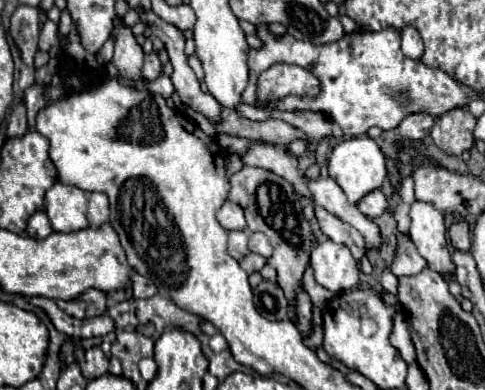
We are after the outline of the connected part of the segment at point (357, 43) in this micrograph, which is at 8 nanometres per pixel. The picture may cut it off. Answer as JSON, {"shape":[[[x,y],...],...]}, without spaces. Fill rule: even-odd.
{"shape":[[[268,23],[256,25],[256,35],[262,41],[262,47],[248,51],[250,73],[242,101],[254,105],[256,79],[272,63],[300,65],[320,79],[320,95],[314,99],[284,97],[276,103],[270,103],[270,107],[284,111],[320,111],[342,127],[344,137],[364,135],[370,127],[380,127],[386,131],[396,129],[400,121],[412,113],[428,113],[432,117],[440,117],[452,109],[466,107],[468,103],[468,95],[454,77],[440,69],[428,67],[418,59],[408,59],[402,53],[400,35],[394,27],[386,27],[382,31],[354,31],[350,35],[344,35],[344,39],[326,45],[300,41],[290,33],[274,35],[268,29]]]}

